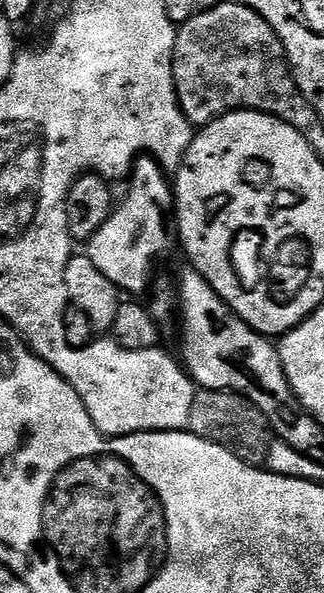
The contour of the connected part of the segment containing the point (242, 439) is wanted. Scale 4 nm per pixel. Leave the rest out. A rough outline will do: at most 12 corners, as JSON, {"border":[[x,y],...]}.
{"border":[[199,389],[190,432],[262,466],[271,424],[247,397]]}

